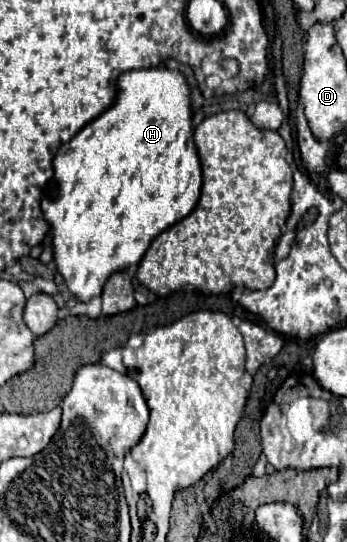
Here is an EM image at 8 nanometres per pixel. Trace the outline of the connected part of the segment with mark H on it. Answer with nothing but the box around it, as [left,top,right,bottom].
[42,66,202,302]

